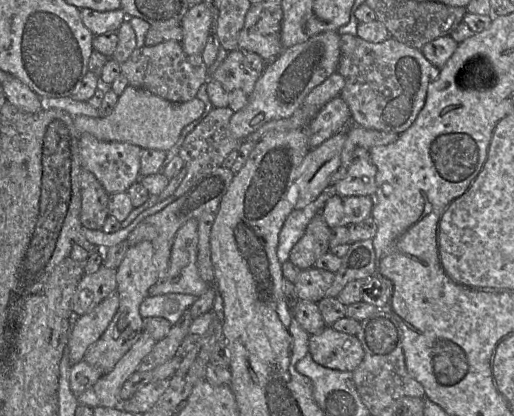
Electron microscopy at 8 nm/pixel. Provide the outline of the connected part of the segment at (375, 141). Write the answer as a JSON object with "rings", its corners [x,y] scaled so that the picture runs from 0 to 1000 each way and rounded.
{"rings":[[[679,300],[673,308],[673,334],[661,373],[661,397],[648,413],[642,447],[667,430],[685,387],[687,363],[693,356],[720,358],[730,351],[759,346],[772,337],[776,322],[714,310],[696,300]]]}

